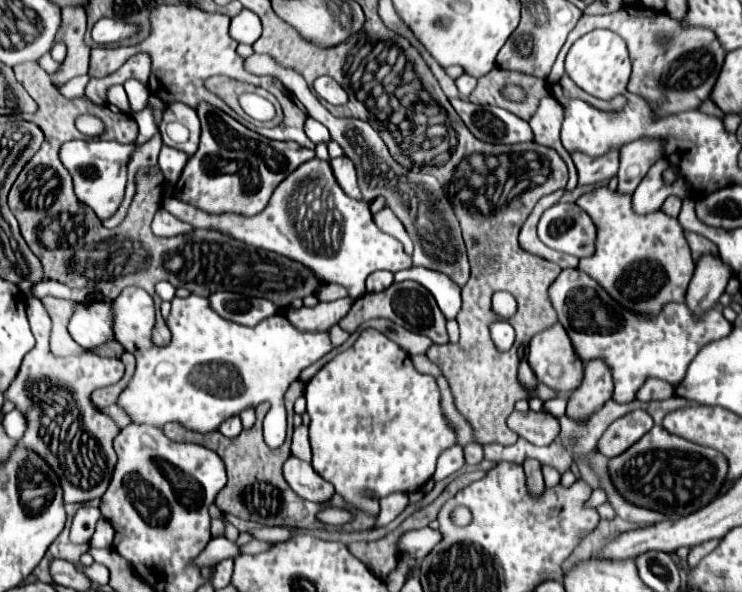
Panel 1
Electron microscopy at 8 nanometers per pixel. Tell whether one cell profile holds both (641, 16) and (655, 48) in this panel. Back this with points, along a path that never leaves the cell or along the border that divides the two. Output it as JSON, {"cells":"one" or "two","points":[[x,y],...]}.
{"cells":"one","points":[[645,27]]}

